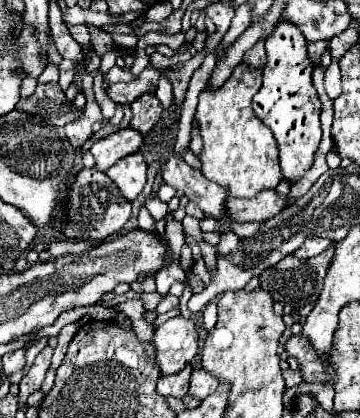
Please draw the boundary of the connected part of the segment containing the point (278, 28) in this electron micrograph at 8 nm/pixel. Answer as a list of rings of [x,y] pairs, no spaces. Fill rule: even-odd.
[[[280,20],[274,26],[272,34],[266,38],[264,44],[268,62],[264,66],[262,88],[254,96],[252,108],[254,114],[272,130],[278,142],[284,178],[296,182],[310,170],[322,136],[320,130],[322,104],[316,94],[316,88],[312,86],[314,64],[308,58],[306,40],[302,40],[298,28],[294,28],[294,24],[286,24],[286,20]]]

